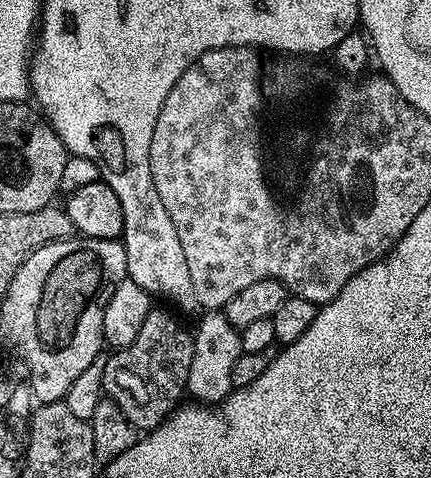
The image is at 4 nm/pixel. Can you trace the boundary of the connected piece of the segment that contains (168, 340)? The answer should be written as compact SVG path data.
M158 307L151 308L144 327L140 327L140 335L128 347L115 349L106 357L102 392L120 407L135 429L155 429L183 400L193 358L191 330L186 330L172 314Z

